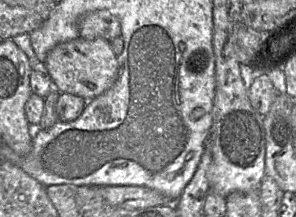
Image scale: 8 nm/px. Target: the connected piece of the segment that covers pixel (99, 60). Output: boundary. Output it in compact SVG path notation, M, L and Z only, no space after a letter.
M78 37L60 43L47 54L44 65L60 93L76 95L86 101L106 92L118 77L117 56L111 49L110 41L102 38L85 40Z

